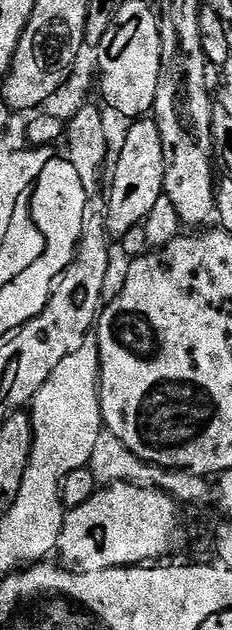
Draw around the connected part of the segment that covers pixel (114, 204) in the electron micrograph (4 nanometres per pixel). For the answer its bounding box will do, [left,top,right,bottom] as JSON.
[103,119,165,242]

